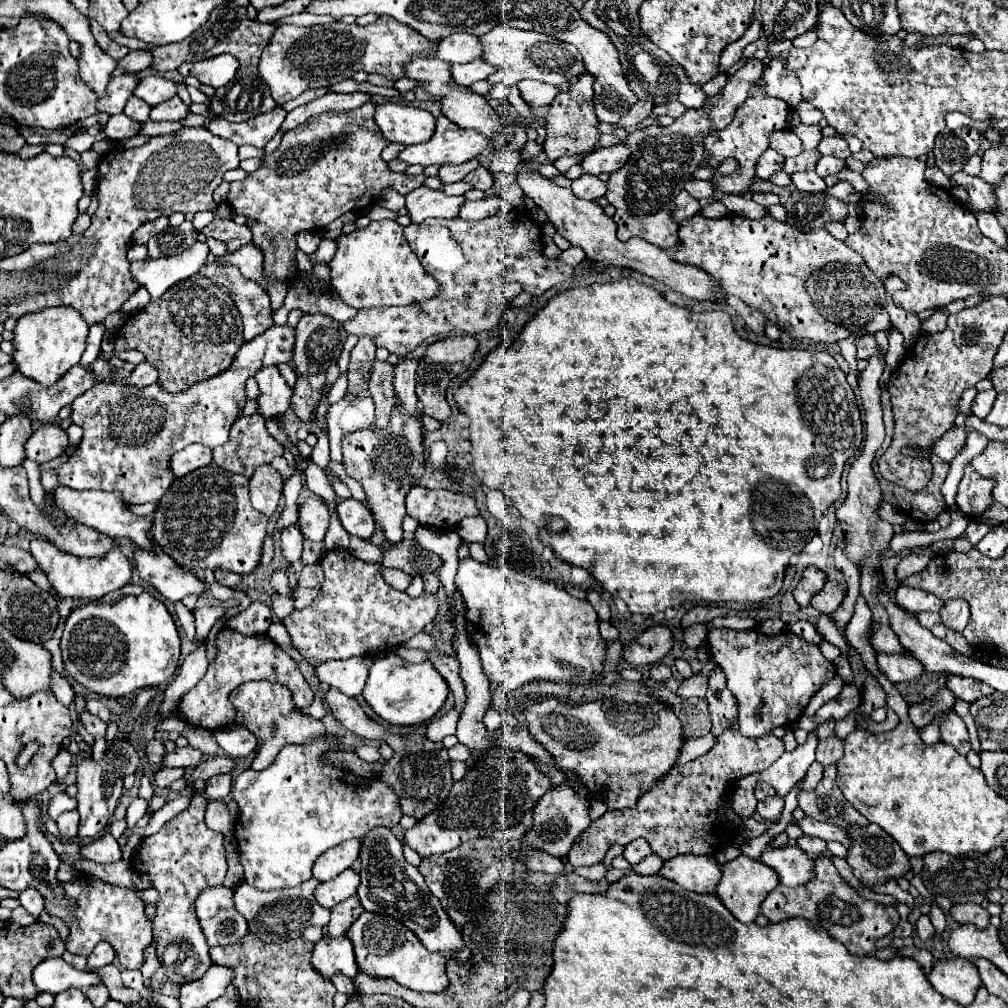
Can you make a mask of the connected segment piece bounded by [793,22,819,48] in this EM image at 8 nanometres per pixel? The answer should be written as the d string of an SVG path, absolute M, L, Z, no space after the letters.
M818 22L815 24L815 27L811 29L811 31L808 31L807 33L804 33L803 35L796 37L793 40L793 45L796 48L806 48L813 45L813 43L817 40L816 34L817 25L819 25Z

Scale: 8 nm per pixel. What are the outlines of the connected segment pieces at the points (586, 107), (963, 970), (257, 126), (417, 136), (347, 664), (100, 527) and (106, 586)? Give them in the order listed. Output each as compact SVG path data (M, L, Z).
M583 73L579 75L579 79L575 83L569 85L569 89L565 93L559 93L559 97L555 97L555 101L551 103L549 113L545 115L545 129L547 129L547 137L543 143L543 149L547 153L547 157L551 161L563 157L563 155L577 155L577 153L591 153L597 145L597 137L599 131L595 129L597 115L593 111L593 77L591 73Z
M961 957L937 961L929 973L929 981L943 997L961 1003L963 1007L975 999L975 993L981 987L977 967Z
M275 107L269 113L257 115L249 121L243 123L229 123L221 117L213 117L209 121L205 121L205 129L209 129L211 133L231 139L237 145L255 145L255 147L265 147L265 143L279 131L283 119L285 119L287 111L283 107Z
M393 101L377 105L375 121L383 137L391 143L423 143L435 133L435 117L429 111L405 107Z
M349 657L343 661L325 661L323 665L315 667L315 675L319 681L337 687L349 697L357 697L363 691L369 667L369 657Z
M57 487L53 491L53 507L61 509L75 523L93 527L95 531L99 531L103 535L109 535L109 537L131 539L141 549L149 549L151 519L149 517L137 517L137 515L133 515L127 509L127 503L121 501L121 497L117 493L107 493L107 491L77 491L77 489L67 489L67 487Z
M33 539L29 551L35 557L39 569L47 575L51 589L55 589L55 593L59 597L95 601L99 597L107 595L109 591L121 589L131 579L131 561L119 549L111 549L105 557L91 559L91 557L75 557L71 553L63 553L55 545L51 545L51 541L47 541L47 539Z

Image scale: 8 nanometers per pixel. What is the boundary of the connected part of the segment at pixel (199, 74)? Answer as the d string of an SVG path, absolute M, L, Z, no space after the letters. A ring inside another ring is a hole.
M217 55L213 59L203 59L197 63L187 61L179 67L179 73L183 77L193 75L203 85L211 85L219 89L219 87L225 87L235 77L237 69L239 69L239 61L233 55Z

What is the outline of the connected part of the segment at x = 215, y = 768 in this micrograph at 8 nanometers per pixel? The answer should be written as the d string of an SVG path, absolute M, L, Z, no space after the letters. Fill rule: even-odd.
M211 757L201 761L193 771L191 771L191 781L207 781L209 777L217 773L229 773L235 767L235 761L229 757Z

